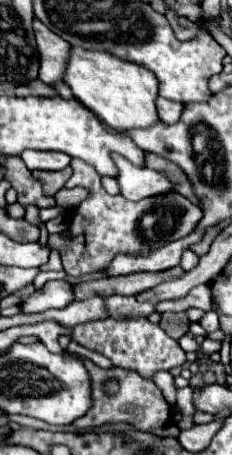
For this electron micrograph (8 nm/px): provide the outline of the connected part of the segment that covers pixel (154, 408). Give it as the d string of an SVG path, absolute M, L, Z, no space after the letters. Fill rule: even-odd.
M80 358L80 360L82 360L82 364L86 364L86 368L92 376L94 408L90 408L90 412L82 420L76 420L74 426L102 426L102 424L110 424L110 422L128 422L136 430L154 430L154 428L166 426L170 422L170 418L172 418L170 406L162 398L160 388L150 378L142 378L138 372L124 370L124 368L102 370L96 364L92 364L90 360L84 360L84 358ZM106 380L116 380L118 382L118 392L116 394L106 392L106 388L104 388Z

